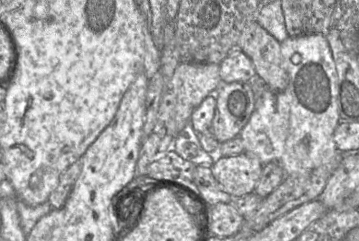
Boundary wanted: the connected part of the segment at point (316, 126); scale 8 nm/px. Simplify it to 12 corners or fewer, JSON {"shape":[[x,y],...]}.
{"shape":[[323,34],[280,43],[244,153],[286,175],[337,159],[337,72]]}

